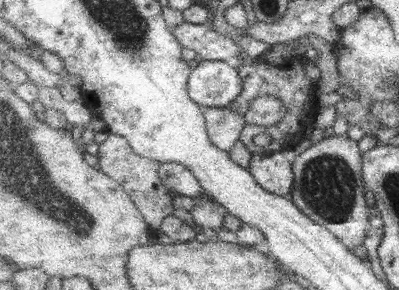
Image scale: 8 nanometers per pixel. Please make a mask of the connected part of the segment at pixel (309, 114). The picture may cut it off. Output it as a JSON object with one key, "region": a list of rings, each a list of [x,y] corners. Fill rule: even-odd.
{"region":[[[285,44],[268,46],[261,57],[251,63],[243,60],[239,61],[237,70],[240,72],[241,78],[244,79],[244,89],[230,105],[233,111],[242,115],[247,114],[247,110],[251,108],[251,101],[260,96],[281,98],[289,110],[287,117],[280,122],[279,126],[265,128],[264,133],[271,137],[268,145],[257,146],[253,136],[241,138],[241,143],[245,142],[249,150],[253,150],[257,154],[272,154],[289,148],[293,149],[294,146],[307,139],[306,132],[309,132],[309,128],[316,127],[315,117],[321,108],[316,105],[317,101],[313,100],[313,94],[317,86],[315,82],[309,81],[309,70],[305,70],[305,65],[308,62],[301,54],[296,54],[292,46],[285,46]]]}

